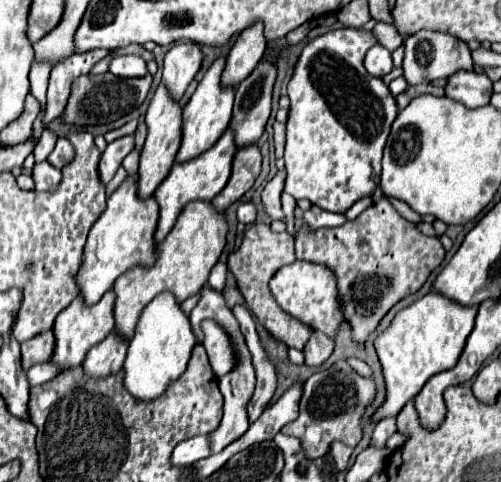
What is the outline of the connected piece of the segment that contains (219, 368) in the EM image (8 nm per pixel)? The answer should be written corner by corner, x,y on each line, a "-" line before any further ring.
201,321
203,331
203,347
207,349
209,363
217,377
229,373
233,369
233,349
229,349
229,337
225,337
223,329
213,321

